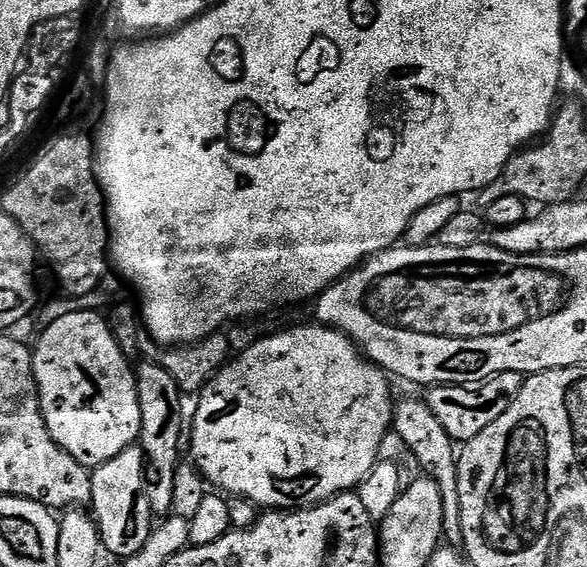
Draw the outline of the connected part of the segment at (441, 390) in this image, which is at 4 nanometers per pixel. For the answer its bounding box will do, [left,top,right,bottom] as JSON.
[427,373,523,443]

